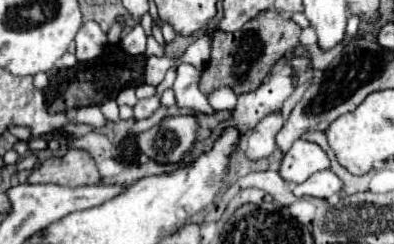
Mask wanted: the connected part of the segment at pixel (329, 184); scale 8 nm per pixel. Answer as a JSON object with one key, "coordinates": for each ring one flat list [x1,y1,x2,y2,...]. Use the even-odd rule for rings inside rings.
{"coordinates":[[330,169,314,173,308,181,304,181,302,185,294,185,292,191,296,197,322,197,322,199,330,199,334,195,338,195,342,191,344,183,340,181,340,177,336,173,332,173]]}

